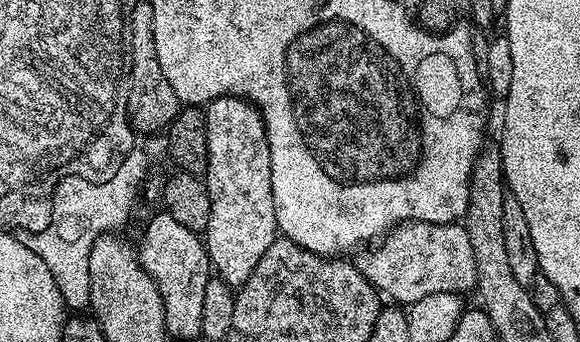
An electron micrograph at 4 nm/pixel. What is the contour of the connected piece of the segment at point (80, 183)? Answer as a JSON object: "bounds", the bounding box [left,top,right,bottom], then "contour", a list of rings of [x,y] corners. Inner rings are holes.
{"bounds":[27,147,148,311],"contour":[[[133,147],[128,158],[118,167],[118,171],[109,181],[87,181],[81,177],[63,177],[57,185],[52,196],[52,219],[47,222],[39,231],[33,232],[27,238],[30,248],[35,251],[50,267],[50,275],[54,275],[54,283],[62,291],[62,299],[65,306],[72,311],[84,311],[90,306],[90,253],[94,243],[104,233],[111,233],[119,230],[119,225],[124,225],[128,221],[128,216],[132,213],[132,208],[136,205],[136,192],[140,189],[140,184],[144,181],[144,176],[148,173],[148,157],[140,150],[140,147]]]}

